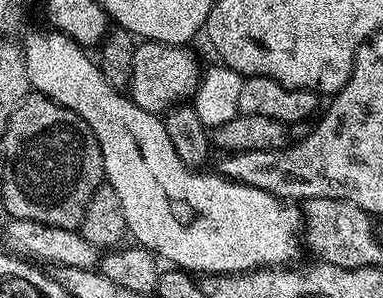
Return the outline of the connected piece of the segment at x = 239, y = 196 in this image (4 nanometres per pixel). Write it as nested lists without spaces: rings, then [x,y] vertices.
[[[33,31],[23,39],[25,64],[29,70],[29,86],[36,94],[62,103],[71,109],[95,133],[103,153],[107,182],[119,193],[123,204],[126,232],[133,235],[134,244],[146,247],[158,260],[180,267],[182,271],[211,275],[240,275],[258,269],[284,267],[298,262],[303,251],[303,211],[300,206],[280,199],[269,191],[236,183],[220,173],[208,175],[208,170],[194,169],[179,161],[171,137],[167,137],[165,120],[160,114],[139,109],[135,101],[103,77],[97,60],[86,48],[80,47],[61,31]]]

